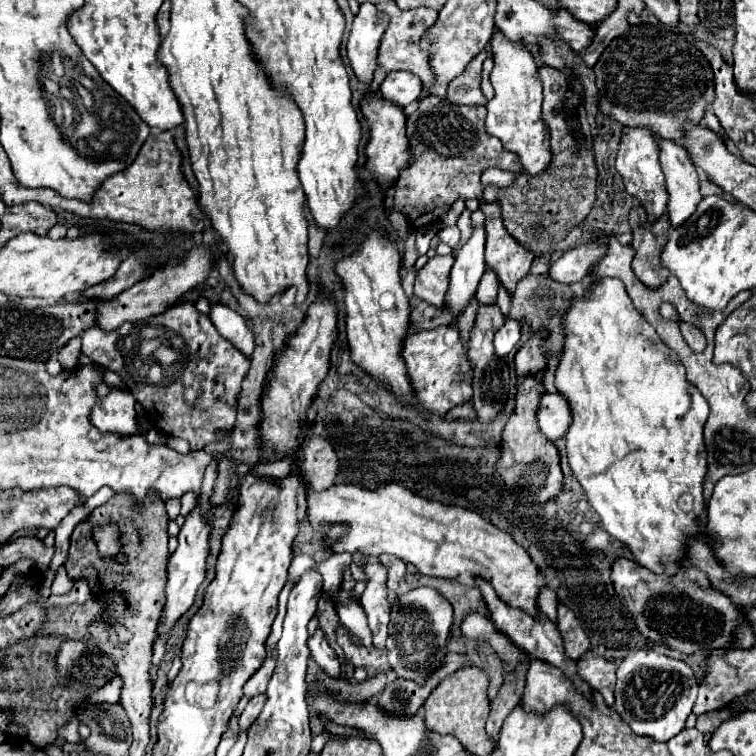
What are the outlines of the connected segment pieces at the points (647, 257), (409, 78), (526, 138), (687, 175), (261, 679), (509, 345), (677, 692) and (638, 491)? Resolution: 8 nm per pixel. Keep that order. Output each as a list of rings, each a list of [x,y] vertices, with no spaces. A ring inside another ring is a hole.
[[[642,206],[632,208],[630,212],[630,226],[632,226],[632,248],[634,248],[634,260],[632,270],[638,276],[638,280],[656,290],[660,288],[670,272],[660,262],[660,252],[666,244],[666,230],[668,230],[668,216],[662,216],[654,224],[646,220],[646,212]]]
[[[388,72],[378,92],[384,100],[390,100],[396,106],[406,108],[410,102],[414,102],[420,96],[422,82],[418,80],[418,76],[410,72]]]
[[[500,32],[492,36],[494,70],[490,82],[494,86],[494,98],[486,104],[486,132],[496,136],[506,150],[518,156],[524,174],[536,176],[550,162],[550,134],[540,114],[542,84],[538,80],[538,68],[532,54],[522,42],[504,40]]]
[[[658,138],[656,142],[660,148],[660,164],[670,194],[669,221],[672,226],[678,226],[694,214],[698,202],[702,200],[698,192],[698,174],[684,146],[664,138]]]
[[[274,656],[266,658],[264,664],[258,668],[258,672],[244,684],[244,696],[254,698],[254,696],[266,692],[266,684],[268,684],[272,672],[274,672]]]
[[[506,318],[506,322],[502,324],[502,328],[496,332],[496,338],[494,338],[494,350],[498,356],[506,356],[510,354],[516,344],[520,340],[520,324],[512,318]]]
[[[636,650],[618,664],[614,708],[636,734],[650,736],[658,742],[668,742],[684,728],[696,702],[696,694],[698,680],[692,668],[682,660],[674,660],[652,650]]]
[[[620,278],[594,280],[586,288],[586,296],[574,296],[572,306],[562,316],[562,328],[564,328],[566,338],[564,338],[564,348],[560,354],[558,368],[556,368],[554,384],[560,392],[560,396],[566,398],[568,406],[570,406],[570,414],[572,414],[572,422],[566,432],[566,454],[568,454],[570,468],[572,468],[574,476],[578,478],[578,482],[582,484],[590,506],[600,514],[600,520],[602,520],[606,532],[610,536],[614,536],[616,540],[624,542],[632,550],[634,560],[638,560],[638,564],[650,568],[652,572],[676,572],[676,564],[684,562],[686,540],[690,536],[700,536],[704,532],[706,502],[702,498],[702,482],[706,476],[706,448],[704,448],[704,440],[702,440],[702,428],[704,428],[704,422],[708,416],[708,402],[698,392],[698,388],[688,382],[686,370],[680,364],[680,360],[676,358],[676,352],[672,352],[666,344],[662,344],[656,330],[632,306]]]

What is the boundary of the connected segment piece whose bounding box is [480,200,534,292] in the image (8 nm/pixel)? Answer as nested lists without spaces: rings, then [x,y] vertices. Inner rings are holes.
[[[480,200],[480,210],[486,214],[486,266],[492,268],[508,292],[514,292],[516,282],[526,276],[534,260],[504,228],[500,216],[500,202]]]

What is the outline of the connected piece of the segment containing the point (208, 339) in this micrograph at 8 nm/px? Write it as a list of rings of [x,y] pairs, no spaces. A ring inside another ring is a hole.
[[[180,302],[168,308],[164,314],[144,320],[144,322],[132,322],[122,324],[120,328],[106,332],[98,324],[86,328],[82,334],[82,352],[96,364],[102,364],[104,368],[116,372],[130,388],[130,392],[136,396],[136,400],[144,406],[146,412],[150,412],[152,420],[162,420],[162,426],[156,426],[162,432],[168,432],[166,436],[182,438],[190,444],[192,450],[202,450],[204,444],[214,442],[214,432],[218,428],[230,430],[236,422],[236,398],[240,394],[240,384],[248,372],[248,358],[234,348],[226,338],[222,338],[212,320],[198,312],[192,302]],[[158,348],[170,348],[174,350],[174,360],[156,360],[154,352]]]

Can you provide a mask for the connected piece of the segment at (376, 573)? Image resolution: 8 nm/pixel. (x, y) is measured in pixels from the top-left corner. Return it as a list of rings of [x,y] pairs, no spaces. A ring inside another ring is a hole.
[[[356,552],[354,564],[366,574],[366,590],[360,596],[360,604],[368,616],[368,626],[372,630],[372,644],[376,648],[384,648],[388,638],[388,622],[390,622],[390,602],[386,590],[386,568],[380,564],[378,558],[368,556],[364,552]]]

